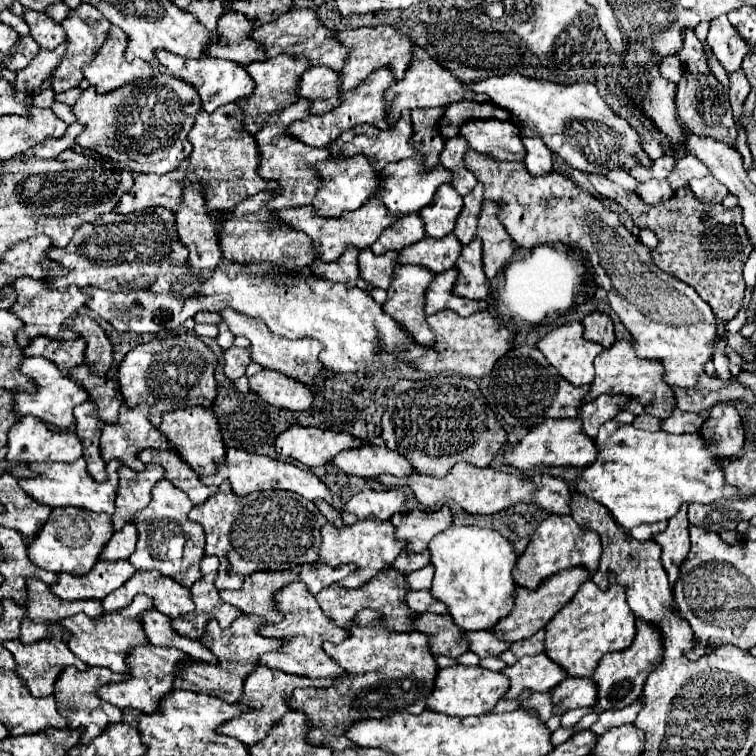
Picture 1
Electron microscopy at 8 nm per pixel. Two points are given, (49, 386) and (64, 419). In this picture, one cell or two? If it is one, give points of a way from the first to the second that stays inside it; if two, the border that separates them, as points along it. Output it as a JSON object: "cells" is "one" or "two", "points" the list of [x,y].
{"cells":"one","points":[[58,403]]}

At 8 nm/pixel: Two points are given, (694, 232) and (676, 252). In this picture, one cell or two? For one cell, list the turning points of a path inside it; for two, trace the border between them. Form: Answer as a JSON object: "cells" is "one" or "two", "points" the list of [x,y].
{"cells":"one","points":[[678,239]]}

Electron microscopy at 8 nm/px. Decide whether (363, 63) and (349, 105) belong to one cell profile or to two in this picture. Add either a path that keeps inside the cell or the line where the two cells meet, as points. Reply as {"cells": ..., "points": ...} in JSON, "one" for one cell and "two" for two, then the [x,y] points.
{"cells":"two","points":[[343,92],[353,90],[374,70],[379,70],[380,68],[391,70],[397,81]]}

